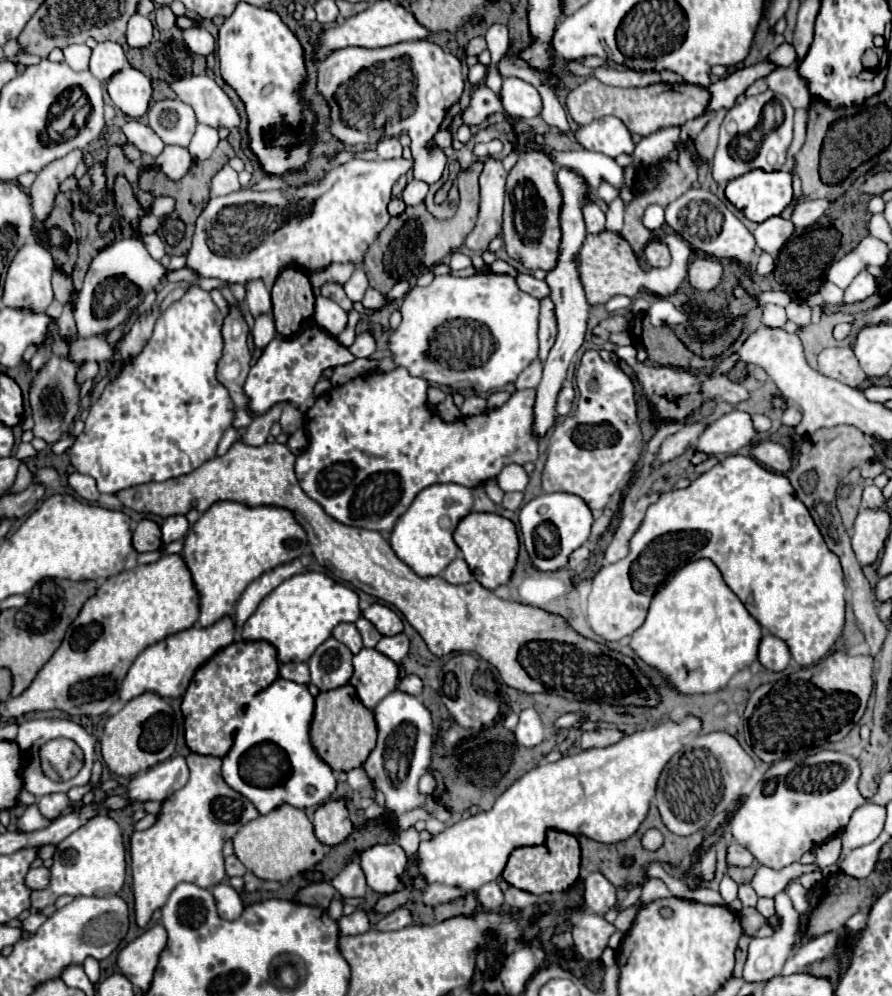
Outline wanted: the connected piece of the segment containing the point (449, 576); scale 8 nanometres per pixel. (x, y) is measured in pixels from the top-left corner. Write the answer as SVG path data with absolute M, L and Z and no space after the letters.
M458 556L446 570L444 570L444 580L448 580L450 584L466 584L472 580L472 572L466 564L466 560L462 556Z

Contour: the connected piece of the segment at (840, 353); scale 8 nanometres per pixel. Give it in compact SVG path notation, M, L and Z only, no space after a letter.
M850 346L826 348L818 354L818 362L820 362L820 374L836 378L852 388L858 388L866 380L866 374L858 366L858 360Z

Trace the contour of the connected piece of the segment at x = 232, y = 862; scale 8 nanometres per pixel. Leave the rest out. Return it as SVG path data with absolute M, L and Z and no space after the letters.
M234 854L228 856L228 858L224 858L224 860L226 860L226 874L228 876L244 876L246 874L244 864Z

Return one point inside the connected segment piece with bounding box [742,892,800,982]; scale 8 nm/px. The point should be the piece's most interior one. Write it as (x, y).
(766, 956)

